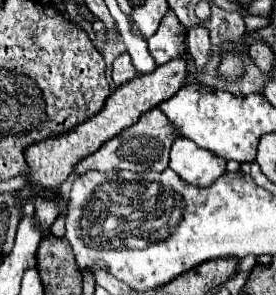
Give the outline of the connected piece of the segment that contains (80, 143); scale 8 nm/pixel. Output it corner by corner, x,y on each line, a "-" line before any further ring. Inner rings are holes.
173,58
173,60
157,66
153,72
139,74
137,78
133,78
133,80
125,82
123,86
115,88
97,116
89,118
85,124
79,124
79,126
71,128
67,134
49,138
49,140
39,142
39,144
31,144
25,150
25,162
29,166
27,182
31,186
39,186
39,188
47,188
47,190
59,188
67,180
67,176
73,172
73,168
79,160
93,154
107,140
111,140
121,130
135,124
143,112
151,110
151,108
159,106
159,102
171,98
187,82
187,76
189,76
187,60
185,58

